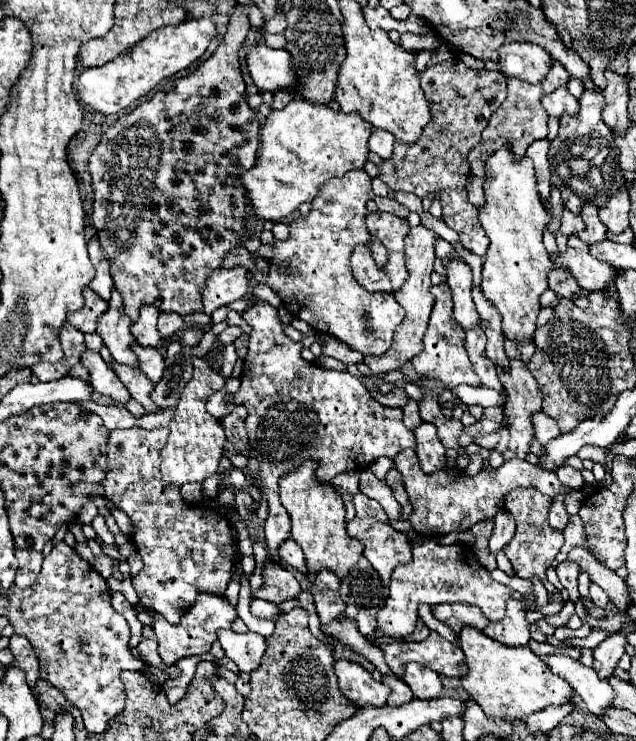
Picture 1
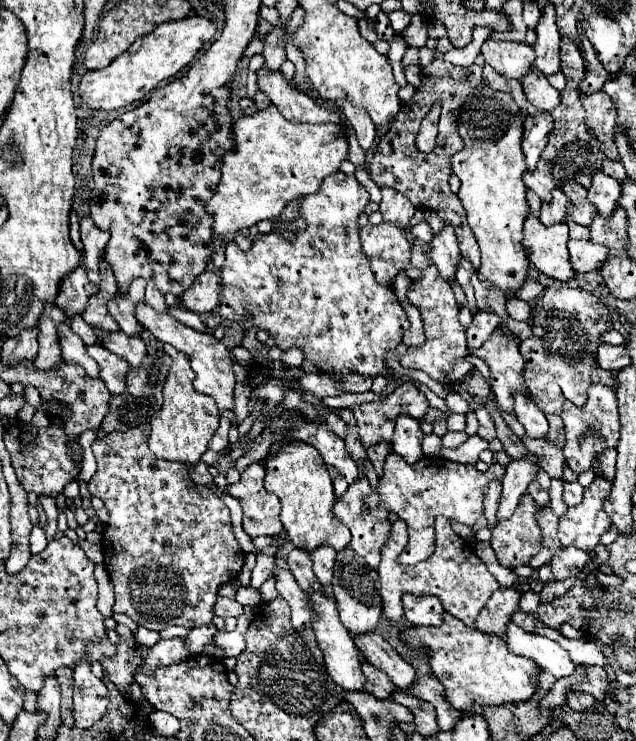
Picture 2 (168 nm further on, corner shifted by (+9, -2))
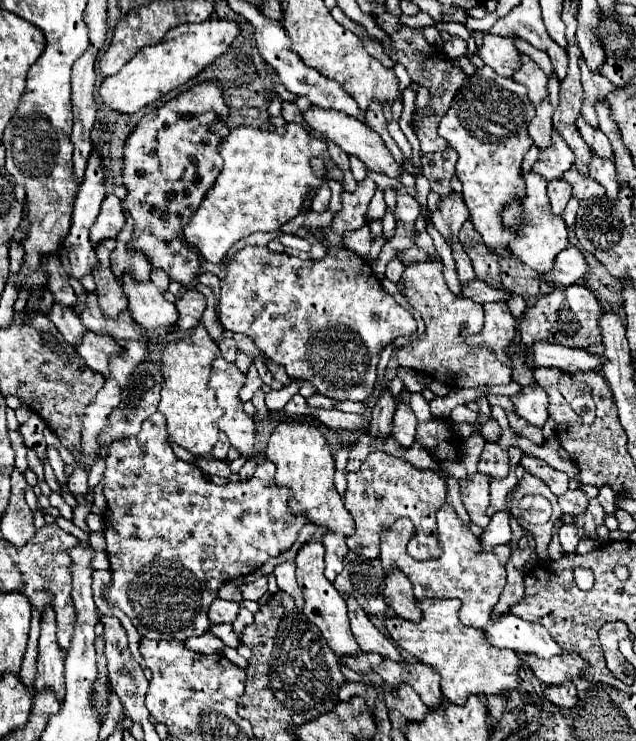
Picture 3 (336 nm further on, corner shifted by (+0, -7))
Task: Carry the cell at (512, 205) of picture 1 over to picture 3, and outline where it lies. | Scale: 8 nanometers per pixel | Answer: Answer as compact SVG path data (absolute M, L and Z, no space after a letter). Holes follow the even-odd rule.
M481 67L479 73L475 73L475 77L467 77L459 89L459 93L455 95L449 111L445 113L445 117L439 123L439 135L447 139L447 143L459 153L459 161L455 165L457 169L457 177L463 183L463 201L471 213L471 221L473 227L481 233L485 245L491 249L491 253L497 253L497 249L505 249L509 251L509 243L517 239L517 233L511 233L505 225L503 225L503 209L525 197L525 181L523 181L523 173L521 173L521 163L525 153L531 149L531 139L527 133L527 125L531 121L531 117L535 117L535 107L531 105L529 97L527 97L527 89L523 85L519 85L513 79L505 79L499 77L491 67Z

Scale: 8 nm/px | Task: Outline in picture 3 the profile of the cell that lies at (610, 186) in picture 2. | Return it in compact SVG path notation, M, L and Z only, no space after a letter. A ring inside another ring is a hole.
M595 157L589 165L589 177L595 179L599 185L603 185L607 191L607 197L611 197L615 201L615 197L619 195L619 183L617 183L615 165L611 161L603 161L603 159Z

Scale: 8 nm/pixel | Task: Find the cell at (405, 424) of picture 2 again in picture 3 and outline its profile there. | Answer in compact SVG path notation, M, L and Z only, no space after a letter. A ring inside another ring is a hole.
M399 403L393 419L393 439L407 449L415 443L415 429L417 429L417 417L413 415L411 407L407 403Z

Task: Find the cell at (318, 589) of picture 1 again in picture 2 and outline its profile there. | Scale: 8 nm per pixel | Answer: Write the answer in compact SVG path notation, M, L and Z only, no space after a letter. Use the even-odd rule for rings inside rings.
M322 544L318 550L312 552L314 574L324 584L324 590L328 596L332 594L330 592L330 580L332 580L332 572L334 572L334 558L336 558L336 550L330 548L328 544Z

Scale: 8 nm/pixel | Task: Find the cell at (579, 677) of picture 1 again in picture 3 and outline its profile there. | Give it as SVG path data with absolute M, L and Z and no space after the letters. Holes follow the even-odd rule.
M511 613L499 617L499 621L491 621L483 631L491 645L501 649L513 649L539 659L551 659L563 653L543 625L523 621Z

